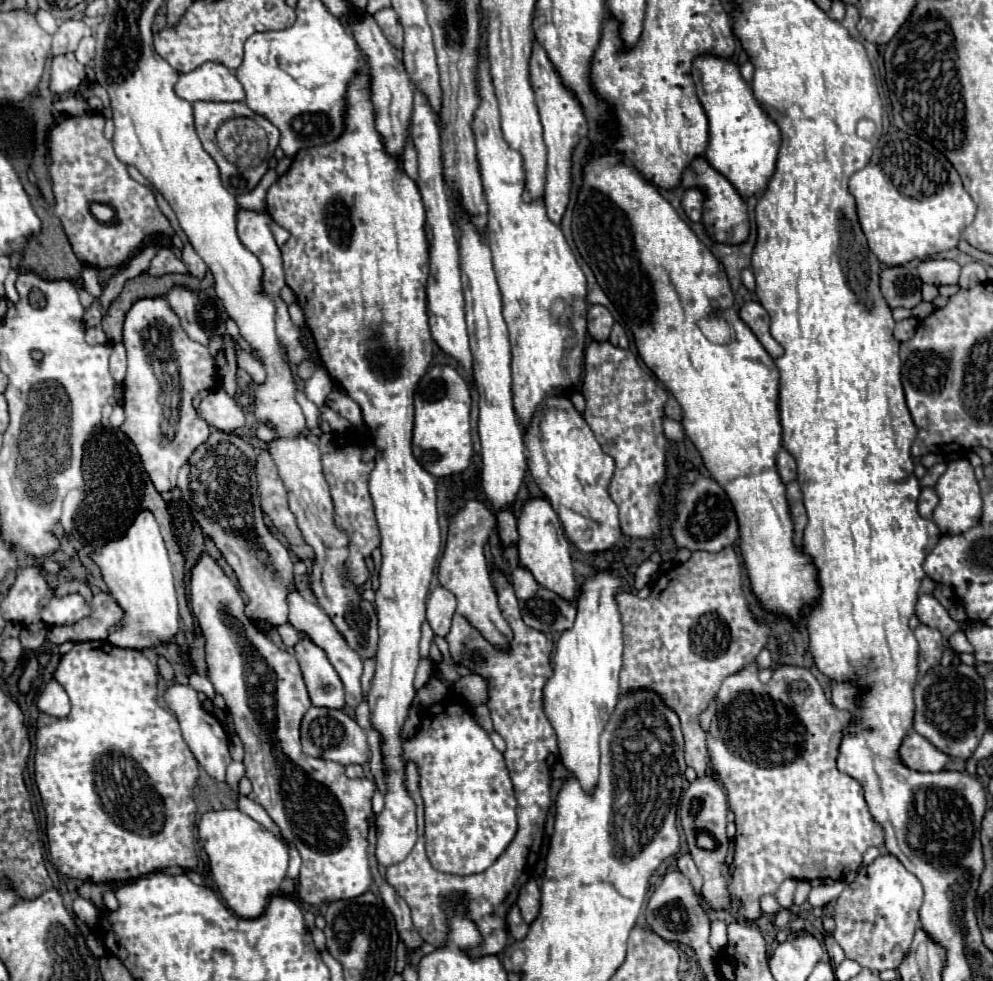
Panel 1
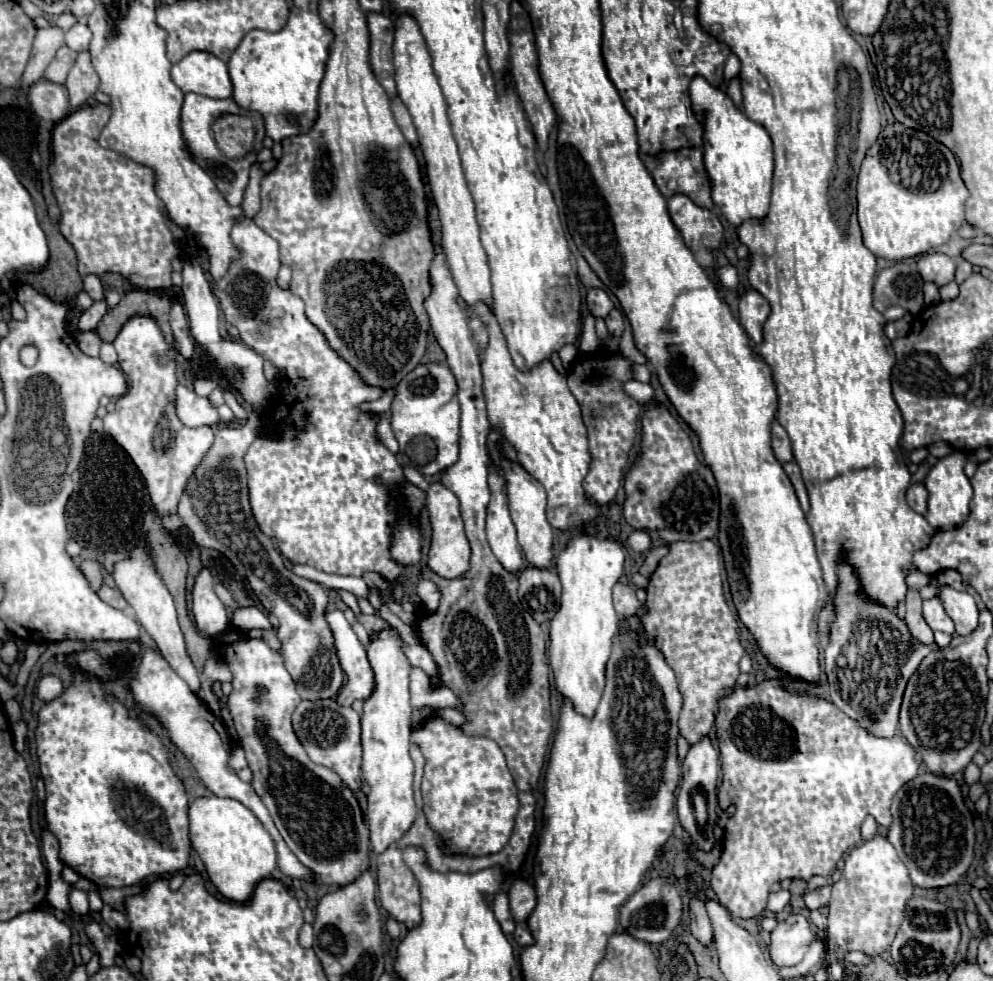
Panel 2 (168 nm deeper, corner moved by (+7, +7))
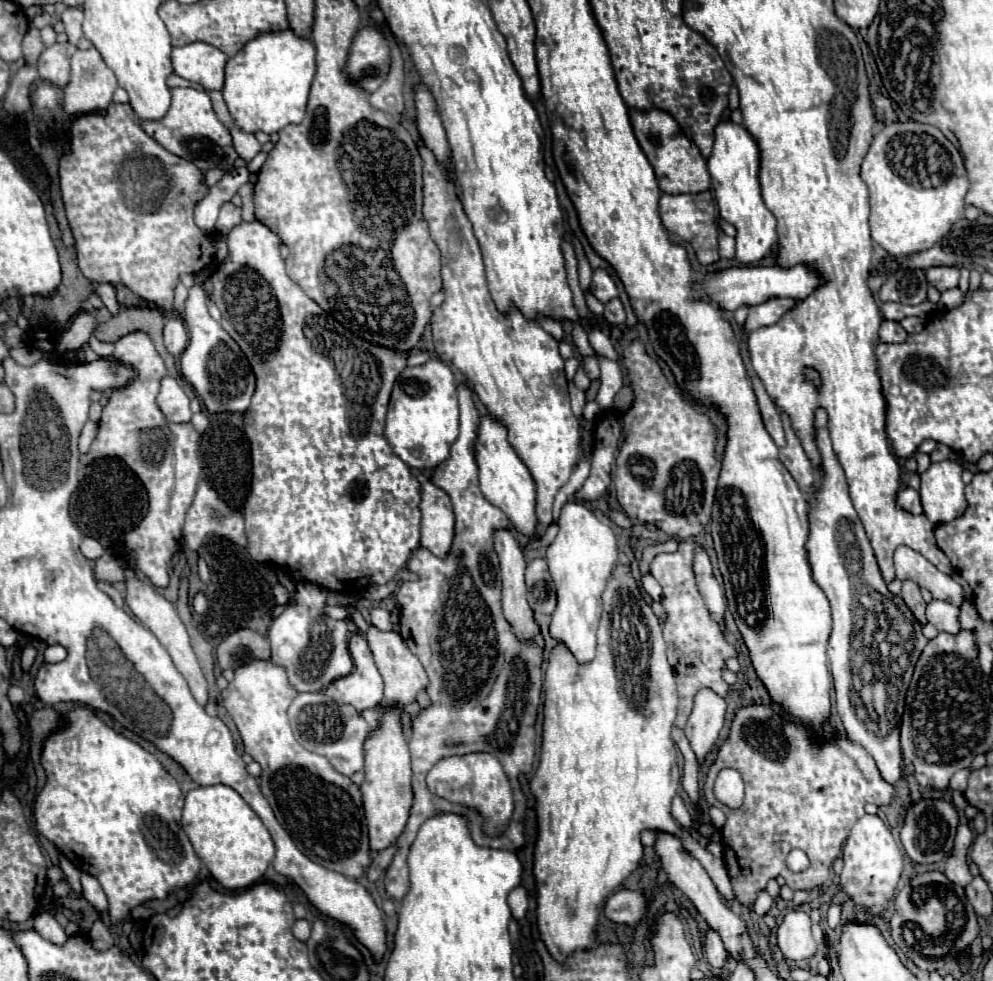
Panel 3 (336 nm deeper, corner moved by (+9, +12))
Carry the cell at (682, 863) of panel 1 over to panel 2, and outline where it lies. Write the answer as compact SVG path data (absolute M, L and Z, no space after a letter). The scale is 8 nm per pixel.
M690 900L690 930L694 938L704 946L710 948L712 944L712 924L706 914L706 906L702 900Z

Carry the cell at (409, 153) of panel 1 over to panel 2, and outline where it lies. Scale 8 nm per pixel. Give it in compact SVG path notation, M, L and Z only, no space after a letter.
M370 12L368 14L368 30L370 30L370 66L380 82L380 86L386 90L386 94L392 98L396 96L396 84L394 84L394 64L392 64L392 44L394 44L394 22L390 16Z

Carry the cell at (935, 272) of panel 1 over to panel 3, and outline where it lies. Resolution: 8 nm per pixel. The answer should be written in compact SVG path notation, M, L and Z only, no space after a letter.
M930 267L930 269L926 269L928 283L932 283L938 291L958 287L958 277L960 277L960 273L956 267Z

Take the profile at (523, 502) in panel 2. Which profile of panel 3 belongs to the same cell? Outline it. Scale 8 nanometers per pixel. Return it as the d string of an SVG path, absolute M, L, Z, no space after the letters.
M484 415L478 425L478 439L476 439L476 463L480 469L480 489L484 497L502 509L510 521L510 525L524 537L532 539L538 535L538 517L536 517L536 483L528 471L528 467L522 463L522 459L516 455L516 451L510 447L506 439L506 429L500 425L494 417Z

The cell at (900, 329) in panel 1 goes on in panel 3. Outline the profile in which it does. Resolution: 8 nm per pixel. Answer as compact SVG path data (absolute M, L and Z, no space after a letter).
M884 321L880 327L880 341L884 343L898 343L906 339L906 331L896 321Z

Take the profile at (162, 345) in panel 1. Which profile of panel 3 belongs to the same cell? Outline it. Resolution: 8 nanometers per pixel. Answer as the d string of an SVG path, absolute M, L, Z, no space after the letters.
M134 331L120 337L114 349L114 359L136 369L138 377L124 389L114 389L108 405L102 411L98 435L92 441L90 453L82 457L82 461L92 461L106 455L116 455L128 463L128 467L140 477L148 491L148 513L146 517L132 529L126 537L126 549L130 551L126 561L132 569L140 569L156 587L168 585L168 561L172 553L180 547L184 513L186 511L170 511L170 497L174 493L174 433L170 431L170 423L162 417L162 411L156 403L160 381L166 375L166 365L158 355L152 339L144 331Z

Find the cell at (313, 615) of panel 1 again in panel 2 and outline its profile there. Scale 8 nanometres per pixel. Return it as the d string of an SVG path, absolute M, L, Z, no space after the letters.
M342 610L328 612L326 618L334 632L342 670L346 672L346 684L340 688L336 702L340 702L340 706L352 706L354 700L368 700L376 684L374 684L372 666L366 656L366 648L360 644L358 636L350 628Z

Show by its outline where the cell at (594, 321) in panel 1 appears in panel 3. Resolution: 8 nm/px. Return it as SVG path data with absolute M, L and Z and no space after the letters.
M596 269L596 271L594 271L592 285L590 285L590 293L592 293L600 303L608 303L610 299L618 297L616 283L610 279L610 275L608 275L604 269Z

